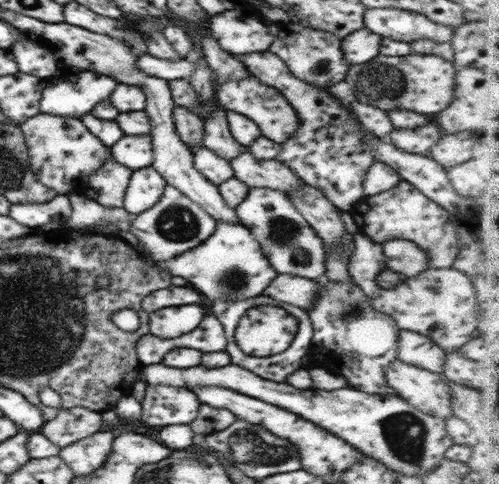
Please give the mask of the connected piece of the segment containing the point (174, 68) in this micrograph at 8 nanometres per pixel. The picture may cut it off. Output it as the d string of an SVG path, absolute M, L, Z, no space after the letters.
M148 53L140 55L136 65L138 65L140 71L167 81L186 79L198 68L198 63L192 63L184 57L176 61L170 61L156 58Z

